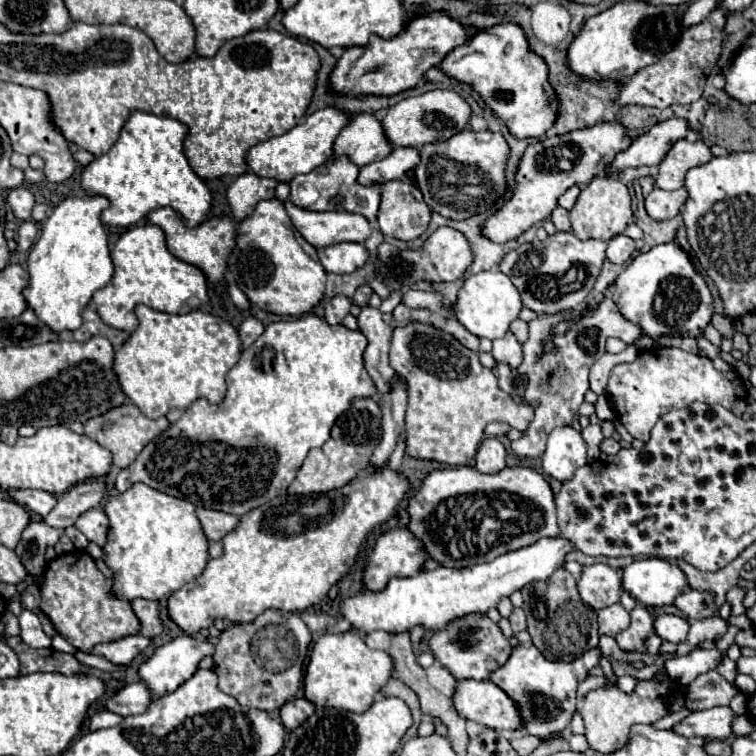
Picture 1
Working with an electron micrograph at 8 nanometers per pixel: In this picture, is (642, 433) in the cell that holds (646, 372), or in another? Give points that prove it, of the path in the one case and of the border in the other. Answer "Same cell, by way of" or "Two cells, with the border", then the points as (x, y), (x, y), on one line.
Same cell, by way of (644, 403)

